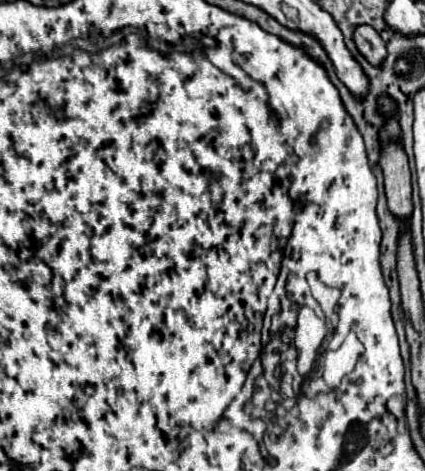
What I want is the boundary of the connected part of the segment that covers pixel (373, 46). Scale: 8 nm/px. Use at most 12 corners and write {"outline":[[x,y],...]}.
{"outline":[[357,27],[355,43],[373,65],[387,55],[385,43],[373,27]]}

